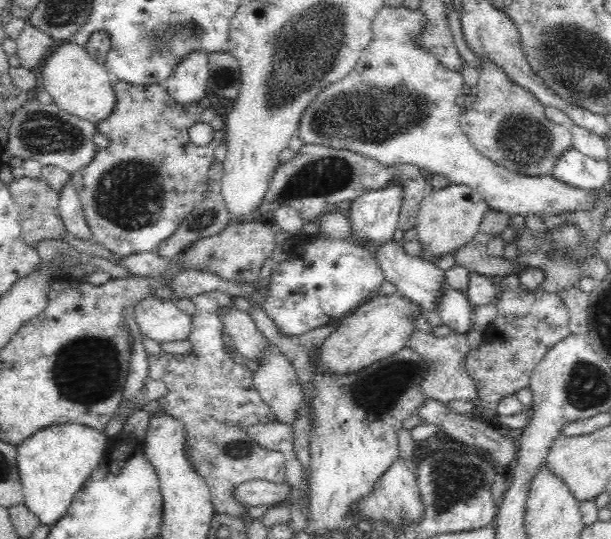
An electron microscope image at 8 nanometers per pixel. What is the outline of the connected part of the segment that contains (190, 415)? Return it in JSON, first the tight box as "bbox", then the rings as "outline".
{"bbox":[147,290,286,522],"outline":[[[211,290],[195,294],[190,300],[195,305],[188,336],[191,351],[185,355],[147,354],[148,377],[165,384],[166,392],[157,401],[163,411],[183,422],[185,453],[209,487],[214,512],[238,516],[247,522],[250,518],[245,515],[245,507],[233,499],[233,488],[253,479],[285,482],[286,462],[278,450],[262,448],[248,436],[245,427],[275,422],[278,418],[254,388],[253,368],[227,352],[228,341],[217,310],[219,306],[231,306],[231,297]]]}

